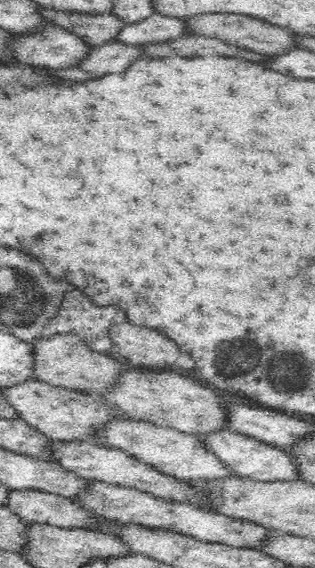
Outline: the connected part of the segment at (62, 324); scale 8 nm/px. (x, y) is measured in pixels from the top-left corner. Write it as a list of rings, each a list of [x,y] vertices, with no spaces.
[[[67,292],[56,316],[46,325],[46,334],[71,333],[97,353],[112,351],[109,328],[117,308],[101,308],[93,305],[81,292]]]

